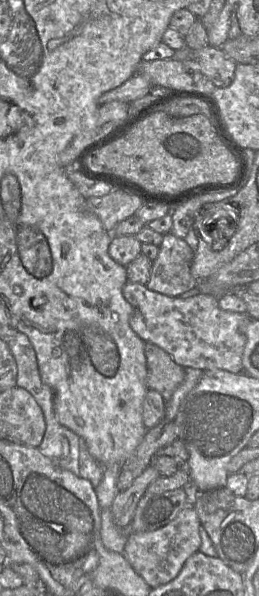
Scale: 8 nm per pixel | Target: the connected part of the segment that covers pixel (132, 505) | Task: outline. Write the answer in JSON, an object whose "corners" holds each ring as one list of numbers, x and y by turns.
{"corners":[[153,462,124,491,119,491,114,498,110,510,115,524,127,531,133,519,136,507,147,488,160,477]]}

